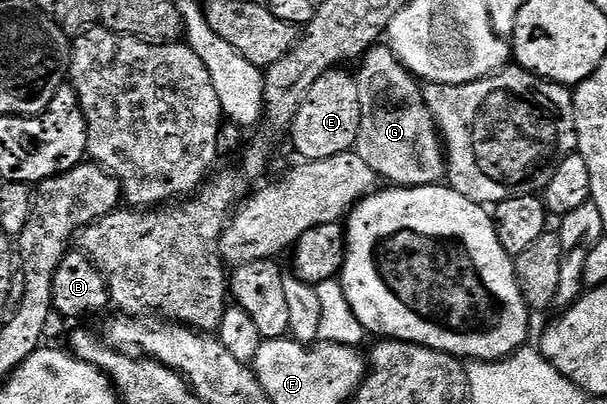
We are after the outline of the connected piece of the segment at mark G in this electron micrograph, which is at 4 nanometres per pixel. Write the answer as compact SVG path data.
M377 44L364 55L359 63L360 74L355 75L361 97L362 118L354 152L370 164L381 179L389 178L392 186L435 186L446 174L446 151L436 129L436 119L424 103L421 83L412 71L398 60L395 49L387 44Z

